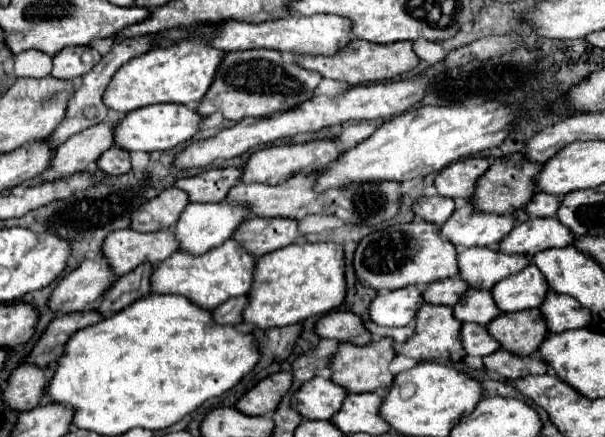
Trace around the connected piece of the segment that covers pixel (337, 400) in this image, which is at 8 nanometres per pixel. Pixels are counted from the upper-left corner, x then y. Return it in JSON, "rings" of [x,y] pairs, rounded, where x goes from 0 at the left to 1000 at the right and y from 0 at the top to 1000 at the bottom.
{"rings":[[[522,860],[483,902],[483,934],[506,961],[545,961],[565,929],[572,892],[549,870]]]}

